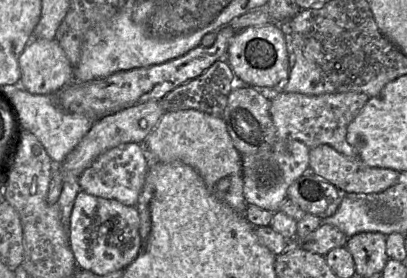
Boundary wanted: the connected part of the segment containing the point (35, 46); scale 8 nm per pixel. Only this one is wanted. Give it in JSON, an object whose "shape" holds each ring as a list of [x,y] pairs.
{"shape":[[[32,39],[19,57],[19,85],[34,95],[51,95],[73,81],[73,66],[56,39]]]}

